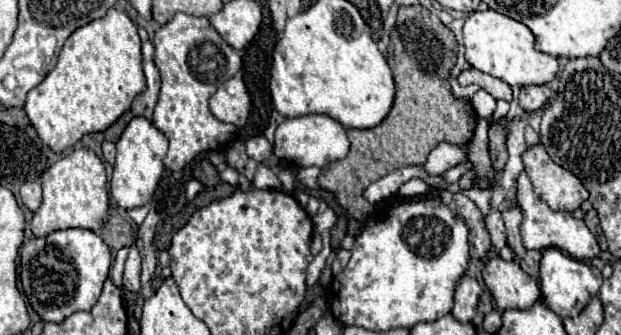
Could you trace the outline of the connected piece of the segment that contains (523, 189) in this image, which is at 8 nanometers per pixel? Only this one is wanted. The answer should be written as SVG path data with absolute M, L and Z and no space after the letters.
M521 172L519 186L517 186L517 204L523 212L521 222L521 238L525 248L529 250L547 250L547 248L559 248L561 252L567 252L569 256L577 260L591 260L599 254L599 244L595 236L589 232L583 220L577 220L571 212L553 212L541 198L535 194L533 184L529 182L527 174Z

